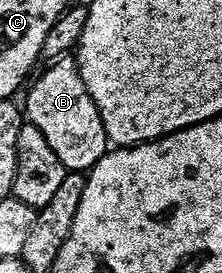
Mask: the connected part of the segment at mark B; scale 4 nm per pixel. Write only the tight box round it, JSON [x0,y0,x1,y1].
[24,56,108,172]

